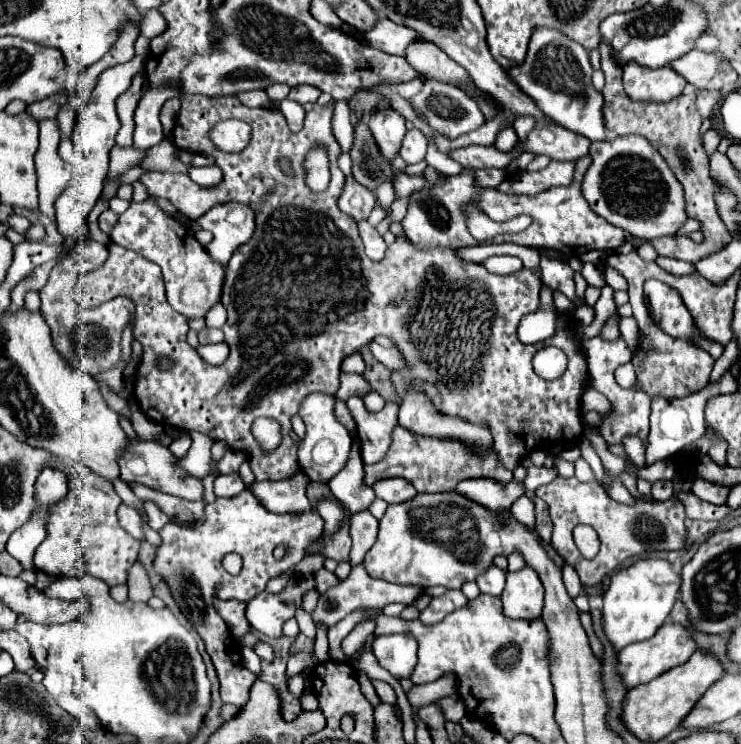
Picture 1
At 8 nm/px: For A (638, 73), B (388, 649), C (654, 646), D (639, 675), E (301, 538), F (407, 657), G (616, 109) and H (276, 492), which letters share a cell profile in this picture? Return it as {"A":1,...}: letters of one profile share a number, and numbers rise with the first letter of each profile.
{"A":1,"B":2,"C":3,"D":3,"E":4,"F":2,"G":5,"H":6}

